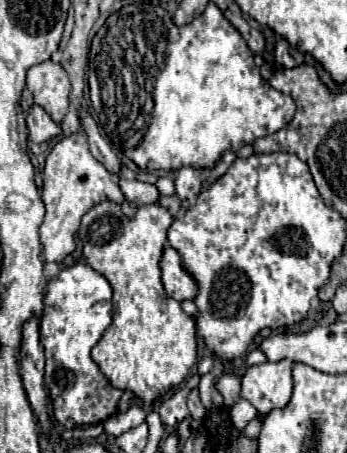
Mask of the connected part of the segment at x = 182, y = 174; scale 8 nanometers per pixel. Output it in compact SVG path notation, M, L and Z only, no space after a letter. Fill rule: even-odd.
M187 166L187 168L181 168L177 172L175 192L181 200L195 202L195 196L201 192L201 188L203 188L203 180L201 180L201 170L199 168Z

